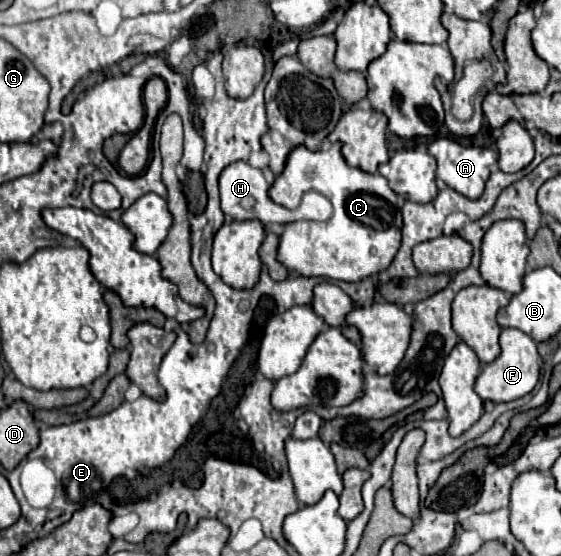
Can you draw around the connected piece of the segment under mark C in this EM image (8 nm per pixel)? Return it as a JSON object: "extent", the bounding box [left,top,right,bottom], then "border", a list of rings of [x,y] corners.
{"extent":[270,142,402,282],"border":[[[340,142],[318,152],[298,146],[290,152],[284,172],[270,186],[270,198],[294,210],[302,194],[310,190],[326,196],[334,206],[334,214],[326,222],[296,220],[286,224],[280,236],[278,262],[304,278],[322,276],[344,282],[360,282],[384,272],[402,244],[402,212],[386,178],[348,166],[340,154]]]}

